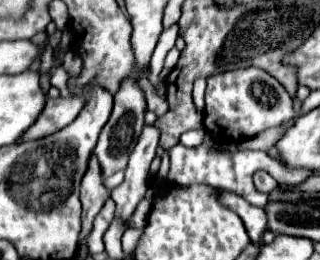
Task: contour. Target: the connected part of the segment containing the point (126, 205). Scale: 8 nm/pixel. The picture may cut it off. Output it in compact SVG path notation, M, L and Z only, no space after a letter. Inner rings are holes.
M156 125L142 127L142 135L138 137L134 151L130 153L130 161L124 171L124 181L110 193L110 197L116 201L116 215L122 217L124 223L128 223L136 205L140 203L140 199L144 199L148 191L146 177L150 171L150 163L156 155L158 139L160 135Z

